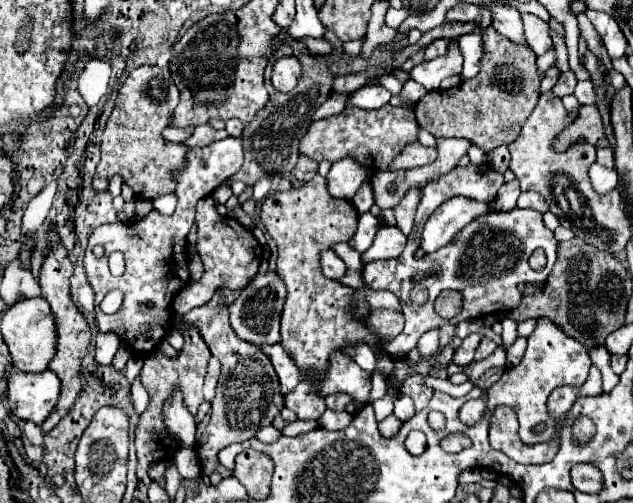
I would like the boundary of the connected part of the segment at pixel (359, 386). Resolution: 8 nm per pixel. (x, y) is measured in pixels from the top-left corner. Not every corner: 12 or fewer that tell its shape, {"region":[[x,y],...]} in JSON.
{"region":[[335,352],[321,394],[345,392],[367,404],[371,374]]}

